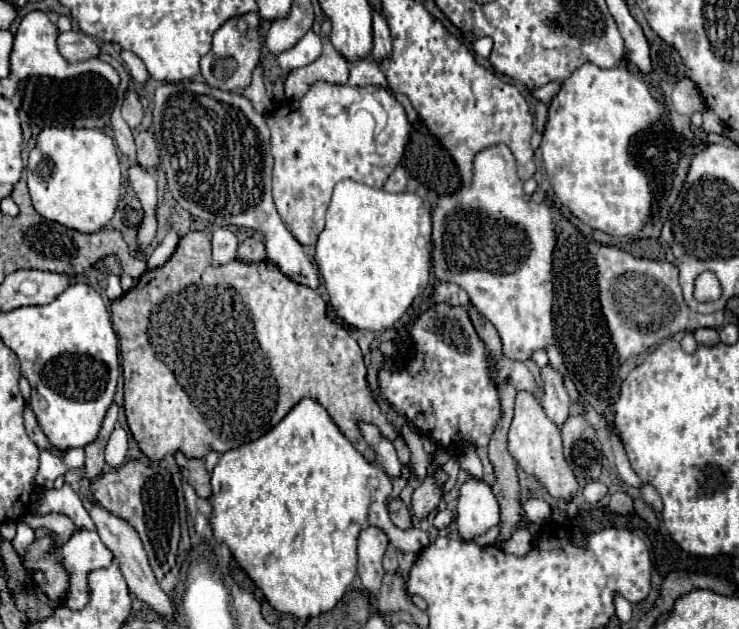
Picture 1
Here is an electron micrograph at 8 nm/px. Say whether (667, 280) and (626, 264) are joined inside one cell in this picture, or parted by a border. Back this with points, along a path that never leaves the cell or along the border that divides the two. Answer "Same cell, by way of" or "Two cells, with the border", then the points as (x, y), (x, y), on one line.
Same cell, by way of (647, 264)

